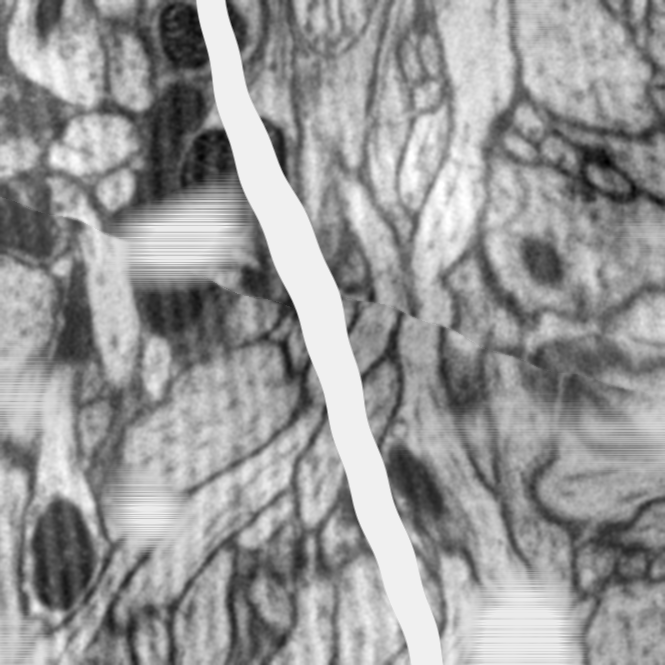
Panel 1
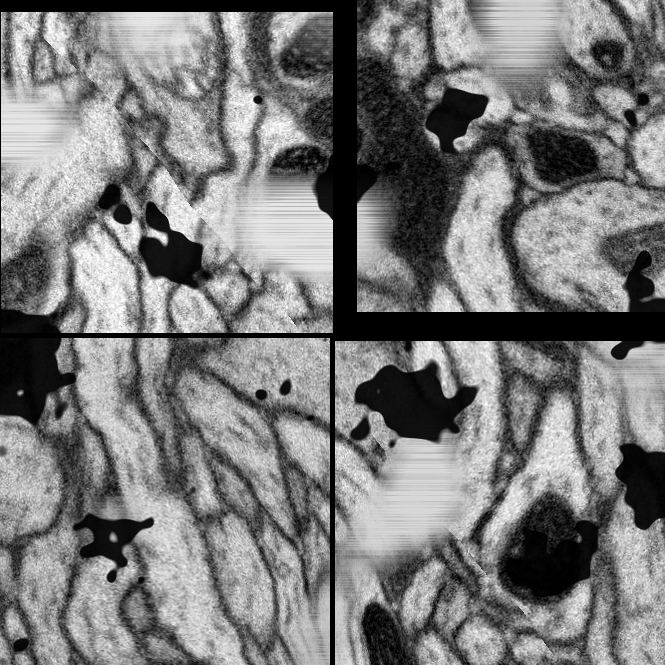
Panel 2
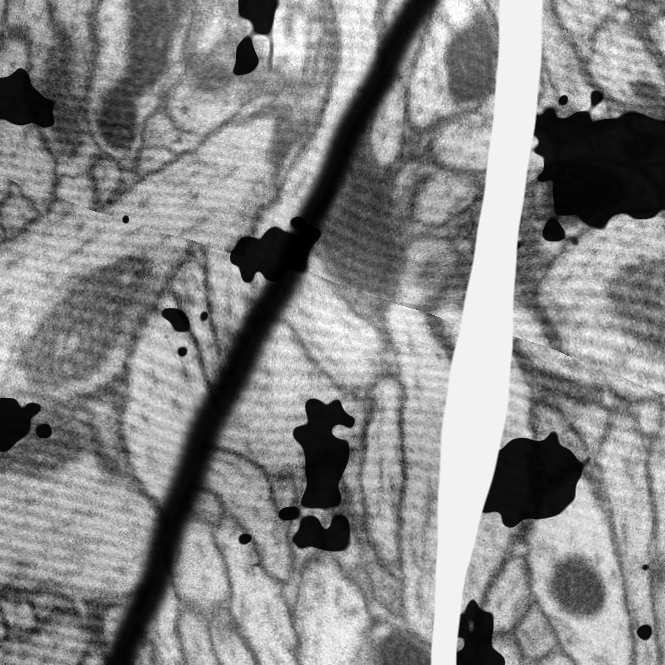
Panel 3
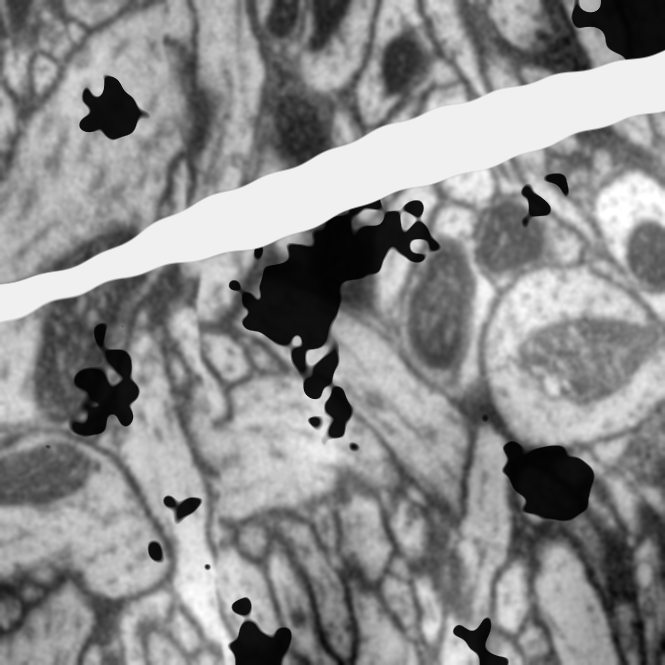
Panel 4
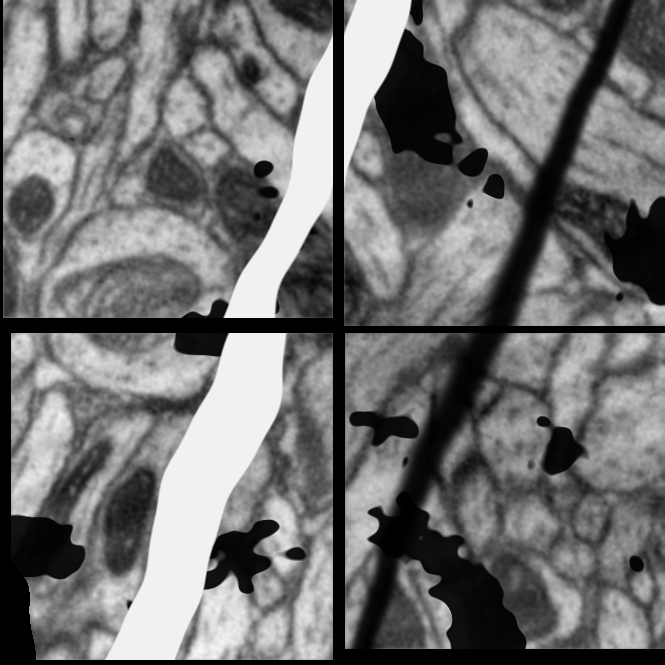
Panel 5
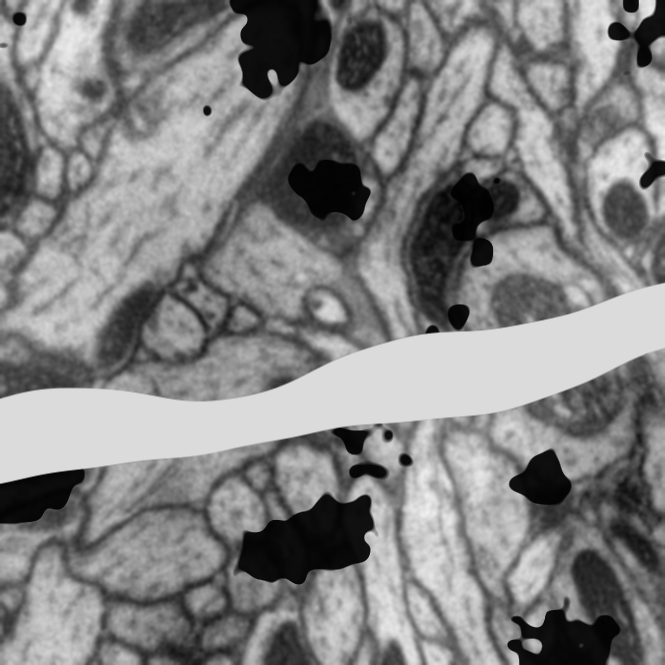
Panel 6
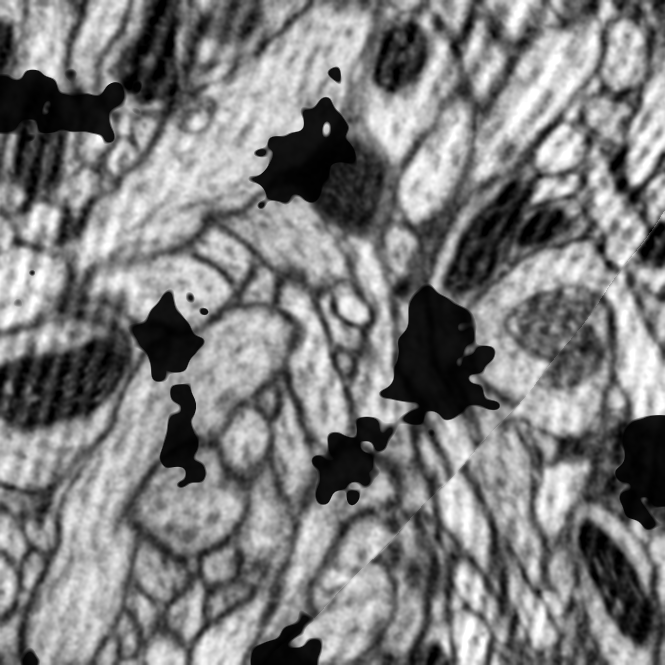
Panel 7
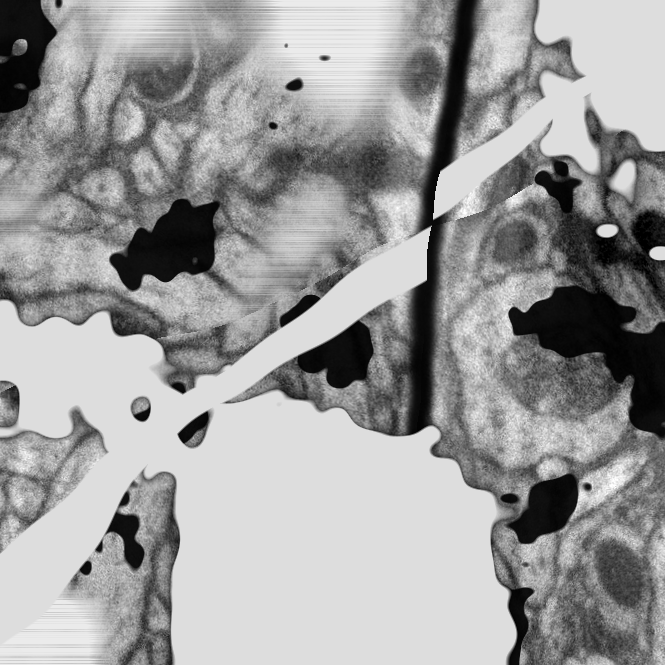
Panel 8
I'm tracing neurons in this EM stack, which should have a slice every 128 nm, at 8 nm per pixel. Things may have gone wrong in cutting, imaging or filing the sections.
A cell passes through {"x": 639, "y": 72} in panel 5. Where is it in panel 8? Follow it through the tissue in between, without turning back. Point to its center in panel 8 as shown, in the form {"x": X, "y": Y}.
{"x": 128, "y": 117}

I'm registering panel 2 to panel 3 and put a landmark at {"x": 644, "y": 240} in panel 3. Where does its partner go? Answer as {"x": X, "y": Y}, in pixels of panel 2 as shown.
{"x": 614, "y": 206}

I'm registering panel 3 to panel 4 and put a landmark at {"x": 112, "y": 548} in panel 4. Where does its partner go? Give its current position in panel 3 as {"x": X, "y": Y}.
{"x": 127, "y": 543}

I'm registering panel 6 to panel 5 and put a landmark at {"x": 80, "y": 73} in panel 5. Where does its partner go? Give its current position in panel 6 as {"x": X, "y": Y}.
{"x": 589, "y": 77}

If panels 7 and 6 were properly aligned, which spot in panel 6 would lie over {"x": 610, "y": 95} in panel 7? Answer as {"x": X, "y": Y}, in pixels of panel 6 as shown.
{"x": 533, "y": 48}

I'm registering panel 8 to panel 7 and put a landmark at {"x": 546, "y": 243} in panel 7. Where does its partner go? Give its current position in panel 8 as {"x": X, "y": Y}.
{"x": 527, "y": 260}

